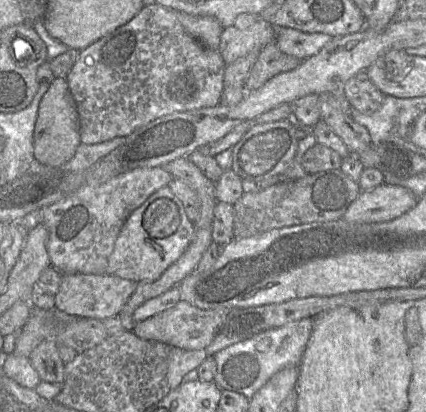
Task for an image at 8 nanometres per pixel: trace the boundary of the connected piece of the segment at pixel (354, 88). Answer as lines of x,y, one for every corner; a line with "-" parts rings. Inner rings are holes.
366,71
351,77
342,87
345,98
352,110
362,114
375,112
385,95
371,82

